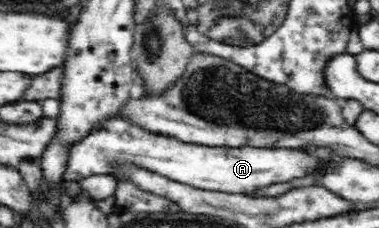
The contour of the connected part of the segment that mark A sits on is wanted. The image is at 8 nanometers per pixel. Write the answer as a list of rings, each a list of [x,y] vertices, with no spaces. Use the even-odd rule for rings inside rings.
[[[108,115],[98,121],[97,129],[72,141],[65,150],[67,159],[61,180],[73,187],[92,174],[114,175],[122,166],[135,166],[197,189],[252,196],[252,192],[258,188],[290,182],[293,178],[303,177],[319,168],[319,162],[313,155],[299,152],[296,148],[206,146],[202,143],[182,142],[128,124],[116,115]]]

